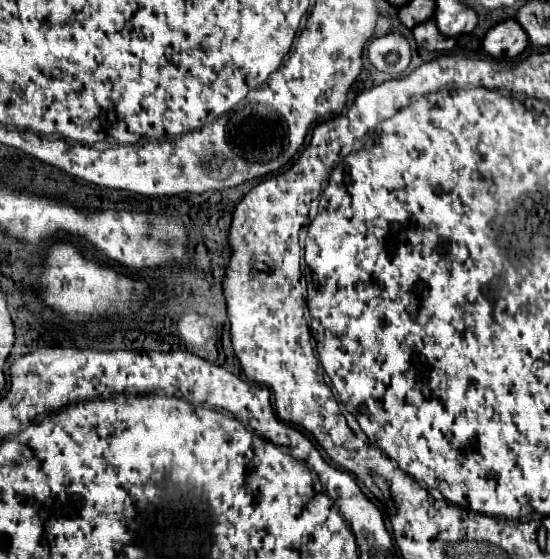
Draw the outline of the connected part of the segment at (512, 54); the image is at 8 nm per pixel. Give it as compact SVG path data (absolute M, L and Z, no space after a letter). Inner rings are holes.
M506 20L488 30L482 46L484 46L484 52L492 58L512 60L526 50L528 38L516 20Z

